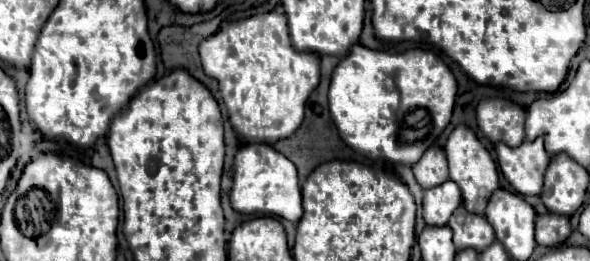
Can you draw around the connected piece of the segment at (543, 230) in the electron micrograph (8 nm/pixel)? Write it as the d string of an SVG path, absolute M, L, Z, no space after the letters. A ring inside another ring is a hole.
M545 213L537 219L535 225L535 239L539 245L559 245L571 235L571 225L569 217L565 215L555 215L555 213Z

